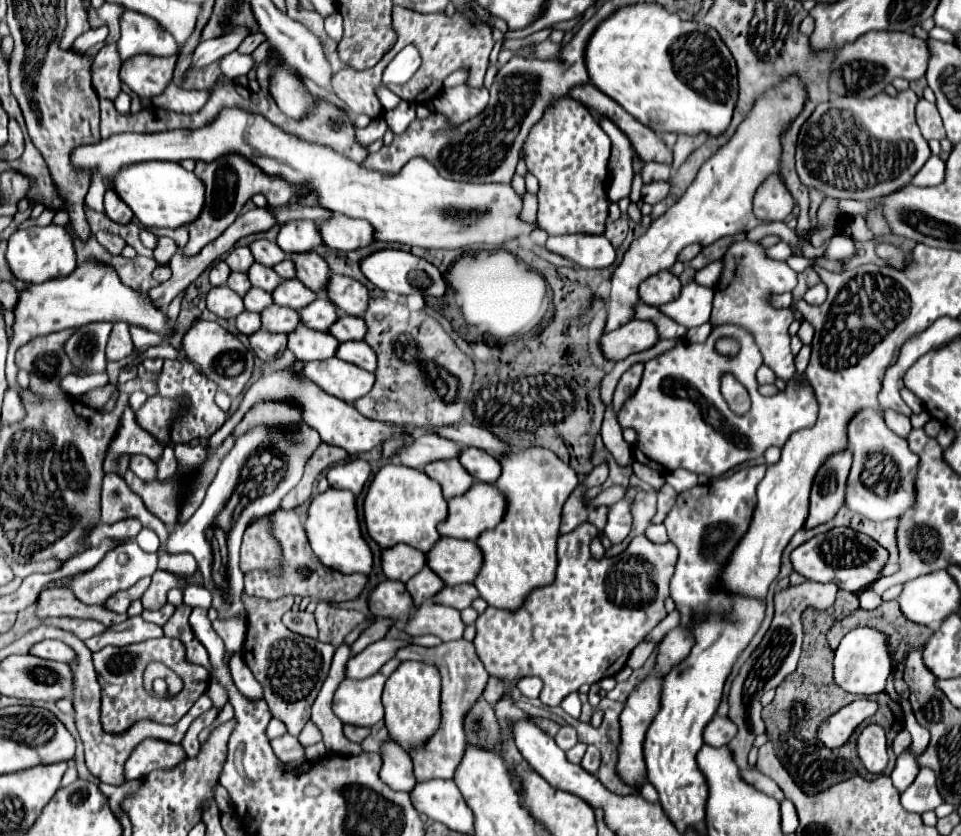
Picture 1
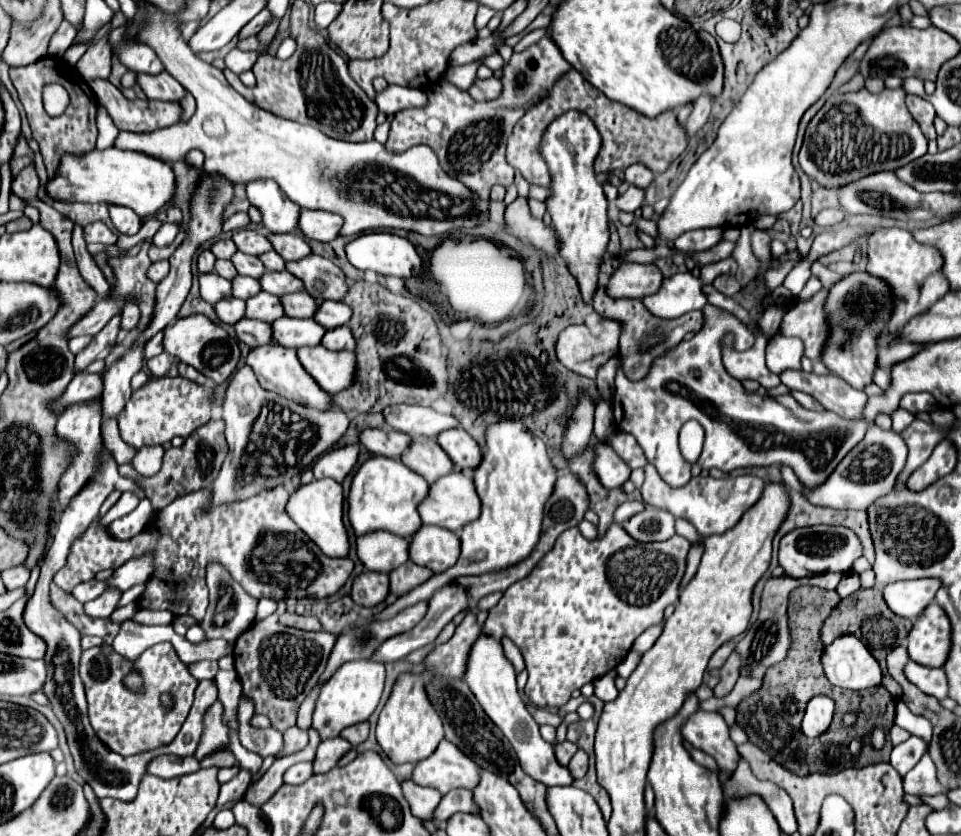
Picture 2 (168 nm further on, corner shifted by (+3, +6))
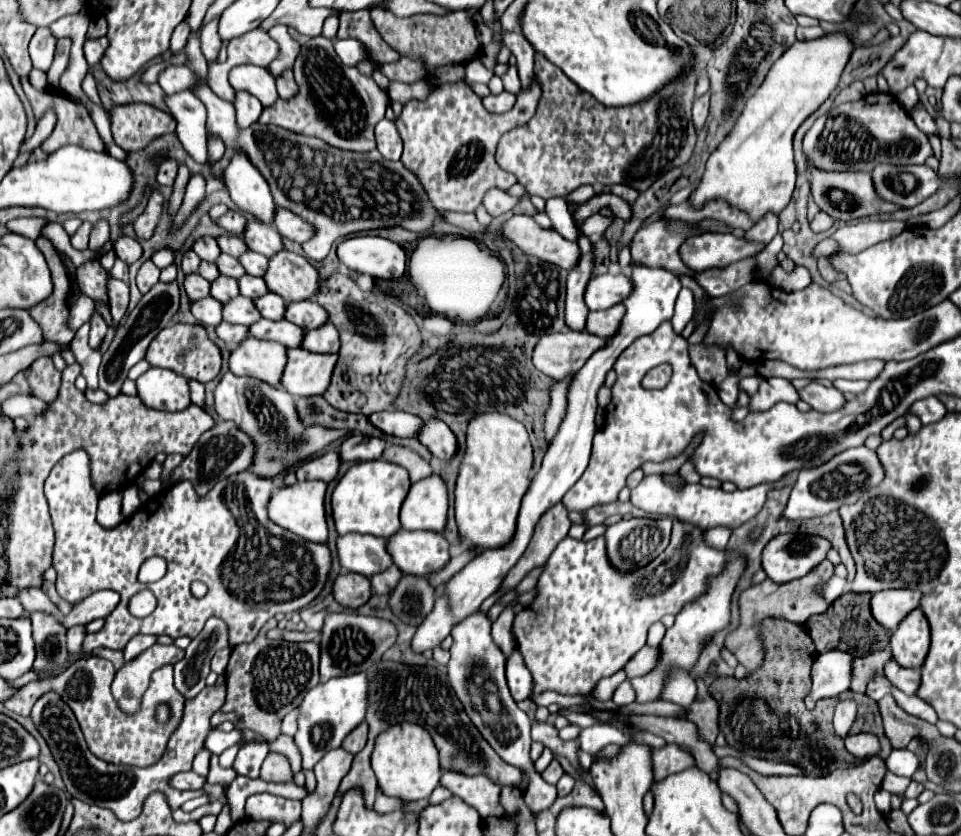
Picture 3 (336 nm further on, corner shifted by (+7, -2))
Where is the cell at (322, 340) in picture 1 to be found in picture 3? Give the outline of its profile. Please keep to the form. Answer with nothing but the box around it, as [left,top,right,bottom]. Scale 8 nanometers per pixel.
[248,319,304,347]

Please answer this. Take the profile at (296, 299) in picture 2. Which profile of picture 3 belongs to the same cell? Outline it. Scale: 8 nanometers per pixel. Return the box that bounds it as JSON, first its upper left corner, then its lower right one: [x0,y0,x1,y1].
[252,293,284,321]

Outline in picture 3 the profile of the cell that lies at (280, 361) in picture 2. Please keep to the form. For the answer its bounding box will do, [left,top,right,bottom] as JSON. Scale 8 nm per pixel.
[228,337,286,387]

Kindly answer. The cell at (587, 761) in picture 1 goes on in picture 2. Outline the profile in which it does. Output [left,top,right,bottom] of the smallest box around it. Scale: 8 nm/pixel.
[568,749,588,779]

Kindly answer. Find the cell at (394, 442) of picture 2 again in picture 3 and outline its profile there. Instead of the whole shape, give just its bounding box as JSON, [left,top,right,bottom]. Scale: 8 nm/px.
[340,433,386,461]

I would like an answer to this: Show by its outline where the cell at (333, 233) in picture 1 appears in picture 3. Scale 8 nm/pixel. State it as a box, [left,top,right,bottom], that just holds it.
[274,207,312,243]

